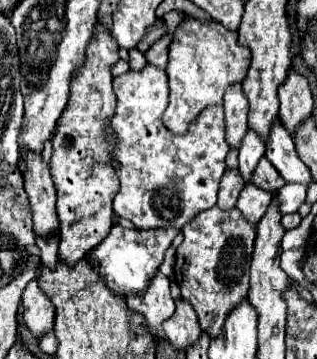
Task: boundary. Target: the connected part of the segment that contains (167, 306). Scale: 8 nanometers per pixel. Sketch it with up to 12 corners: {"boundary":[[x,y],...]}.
{"boundary":[[160,271],[142,295],[126,297],[152,333],[174,313],[170,281]]}

